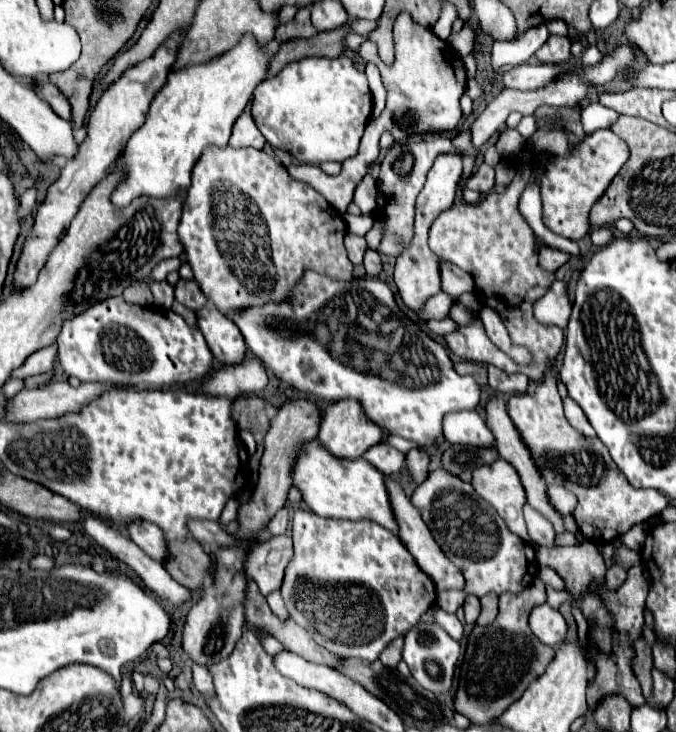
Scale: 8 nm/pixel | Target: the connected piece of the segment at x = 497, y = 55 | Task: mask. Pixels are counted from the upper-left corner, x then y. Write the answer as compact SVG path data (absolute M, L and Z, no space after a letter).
M541 24L541 26L535 26L533 30L527 30L515 42L493 42L489 72L497 74L507 66L517 66L517 64L529 62L529 58L543 46L543 42L547 38L549 38L547 28L545 28L545 24Z

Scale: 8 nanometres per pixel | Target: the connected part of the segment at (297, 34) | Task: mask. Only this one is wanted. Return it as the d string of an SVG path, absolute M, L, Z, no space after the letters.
M301 8L291 22L285 22L275 30L275 40L287 42L291 38L311 38L315 34L317 34L317 30L313 28L313 24L309 20L309 8Z

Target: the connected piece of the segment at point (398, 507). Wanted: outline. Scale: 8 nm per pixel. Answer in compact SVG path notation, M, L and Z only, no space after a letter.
M385 476L385 486L387 486L387 492L389 492L389 502L391 502L393 516L395 516L395 520L397 520L399 538L403 540L403 544L407 546L407 550L413 554L413 558L417 560L417 564L421 566L421 570L425 570L425 572L433 578L437 590L451 590L451 588L461 590L461 586L465 584L465 580L461 578L461 572L459 572L459 570L449 562L449 558L445 558L445 554L439 550L439 546L437 546L437 542L433 540L429 528L427 528L425 522L421 520L419 510L417 510L417 508L411 504L411 500L405 496L401 484L395 482L393 478Z

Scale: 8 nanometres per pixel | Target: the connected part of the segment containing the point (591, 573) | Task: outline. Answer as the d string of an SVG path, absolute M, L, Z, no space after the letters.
M583 542L581 546L539 546L537 562L541 566L551 566L565 582L565 588L577 598L593 578L597 582L605 576L603 556L593 542Z

